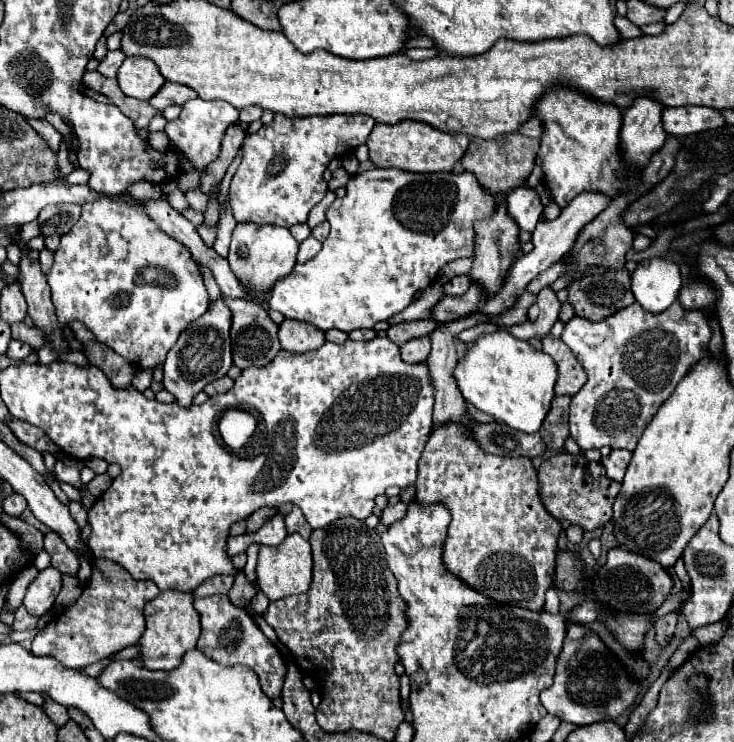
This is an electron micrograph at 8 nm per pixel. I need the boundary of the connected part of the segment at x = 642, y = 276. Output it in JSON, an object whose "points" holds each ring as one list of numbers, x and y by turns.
{"points":[[661,257,643,259,631,275,631,291,641,307,651,313,665,311,681,291,679,265]]}

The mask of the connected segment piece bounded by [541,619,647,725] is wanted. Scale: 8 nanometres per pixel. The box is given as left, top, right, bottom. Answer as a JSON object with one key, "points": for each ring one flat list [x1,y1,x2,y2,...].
{"points":[[567,619,567,635,561,655,557,657,553,685,541,691,541,703,551,715,573,725,591,725,605,719,615,721,633,709,645,683,647,679,631,675,631,671,609,651,597,633,583,623]]}

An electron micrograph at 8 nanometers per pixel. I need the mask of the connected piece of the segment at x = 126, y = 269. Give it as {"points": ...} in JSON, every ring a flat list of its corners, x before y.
{"points":[[129,193,109,199,101,197,81,205,81,217,73,229,61,237,59,249,55,251,55,263,49,271,47,283,53,293,53,305,61,327,67,327,73,319,85,323,85,327,111,347,117,355,129,359,137,367,155,367,165,361,165,355,177,343,181,331,199,319,209,309,209,297,203,285,201,271,191,259,189,251,165,235,137,205,129,199]]}

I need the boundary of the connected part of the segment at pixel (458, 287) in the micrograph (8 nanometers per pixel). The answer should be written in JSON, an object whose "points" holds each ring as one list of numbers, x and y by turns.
{"points":[[461,275,445,285,445,293,447,295,463,295,469,289,469,285,471,285,471,279,467,275]]}

